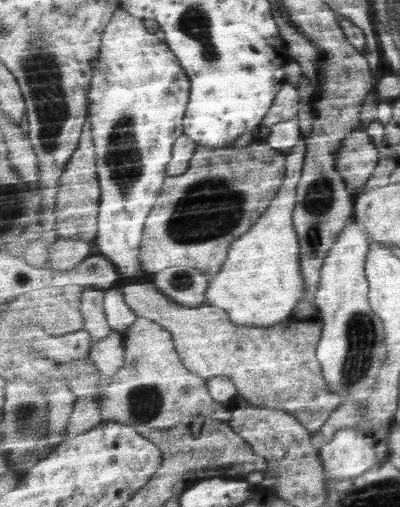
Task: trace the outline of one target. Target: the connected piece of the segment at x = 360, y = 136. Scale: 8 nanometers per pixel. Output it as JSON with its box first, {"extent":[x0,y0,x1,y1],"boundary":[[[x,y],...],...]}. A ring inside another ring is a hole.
{"extent":[337,129,380,189],"boundary":[[[355,129],[355,132],[343,142],[343,148],[337,158],[340,174],[351,189],[365,187],[380,166],[380,146],[372,141],[368,129]]]}

